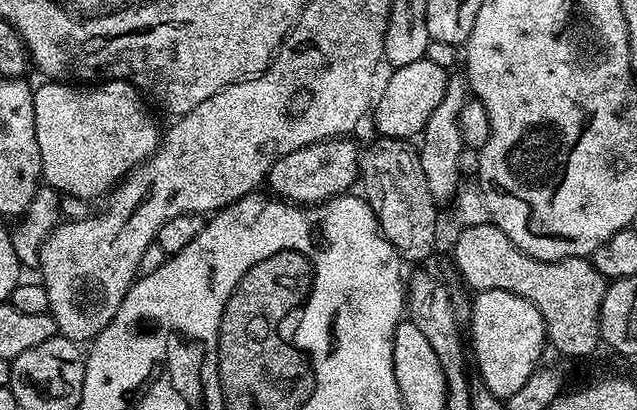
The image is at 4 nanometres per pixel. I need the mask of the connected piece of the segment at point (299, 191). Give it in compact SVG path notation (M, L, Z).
M352 136L332 137L330 141L320 141L319 143L311 143L307 147L299 147L299 151L291 151L291 155L283 155L271 167L267 178L267 185L274 189L272 192L276 194L282 201L290 202L294 205L302 207L312 207L321 204L323 201L329 201L332 197L340 197L348 194L349 189L359 181L360 161L362 150L353 142Z

